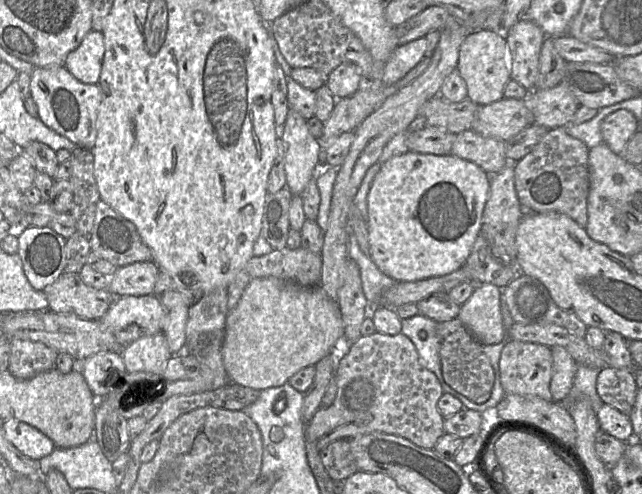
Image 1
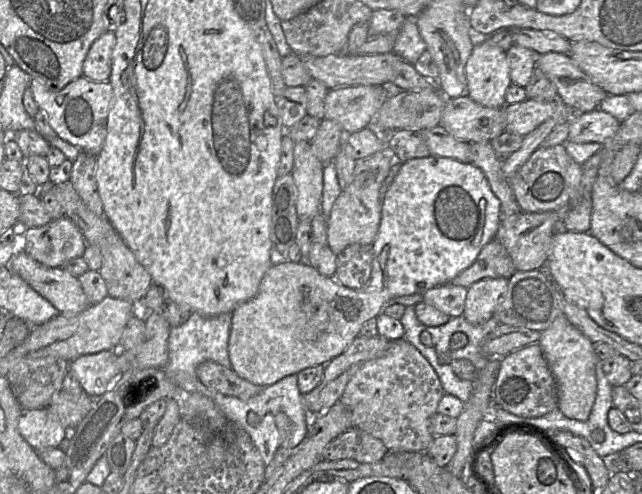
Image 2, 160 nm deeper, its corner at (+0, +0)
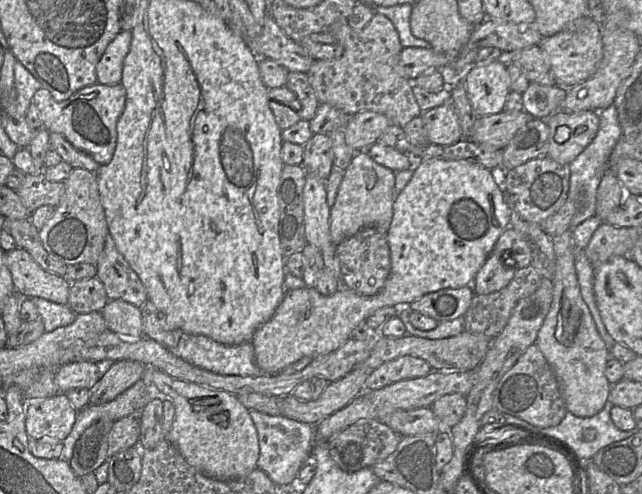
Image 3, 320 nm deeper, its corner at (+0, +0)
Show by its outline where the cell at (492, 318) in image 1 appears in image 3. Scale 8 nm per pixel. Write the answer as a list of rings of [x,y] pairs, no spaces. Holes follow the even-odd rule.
[[[490,253],[475,275],[473,282],[467,286],[471,287],[475,295],[490,294],[506,287],[515,272],[514,268],[503,267],[497,254]]]

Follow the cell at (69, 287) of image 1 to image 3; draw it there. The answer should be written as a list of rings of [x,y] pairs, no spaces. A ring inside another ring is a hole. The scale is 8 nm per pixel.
[[[19,247],[5,253],[15,292],[21,298],[41,297],[68,305],[70,283],[62,276],[44,270],[30,254]]]

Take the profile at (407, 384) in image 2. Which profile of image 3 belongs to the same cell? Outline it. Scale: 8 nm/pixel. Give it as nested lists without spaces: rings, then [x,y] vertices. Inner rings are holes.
[[[402,356],[382,364],[366,379],[365,385],[370,390],[377,390],[398,381],[427,376],[433,371],[425,360],[414,356]]]

